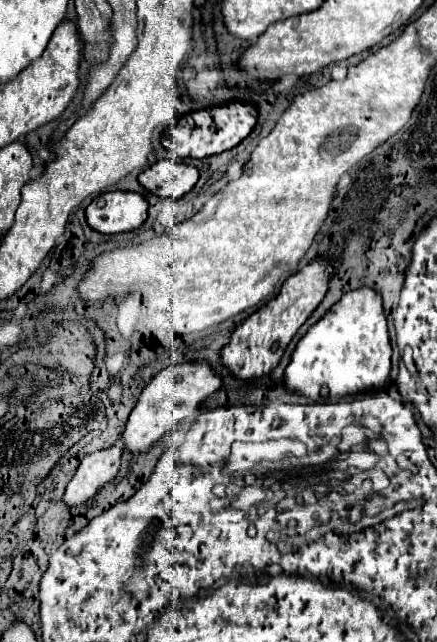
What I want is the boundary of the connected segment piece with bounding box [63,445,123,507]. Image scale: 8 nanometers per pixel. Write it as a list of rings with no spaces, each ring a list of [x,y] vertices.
[[[113,445],[113,447],[107,447],[107,449],[93,451],[89,455],[85,455],[79,461],[79,467],[77,467],[73,479],[69,481],[69,485],[65,489],[63,501],[69,507],[83,505],[105,483],[113,481],[117,477],[119,465],[121,465],[121,453],[123,453],[123,447]]]

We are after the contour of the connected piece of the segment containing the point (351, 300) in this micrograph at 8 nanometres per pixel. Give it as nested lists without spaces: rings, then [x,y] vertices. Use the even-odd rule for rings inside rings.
[[[359,287],[345,293],[325,317],[321,317],[297,343],[291,361],[285,369],[287,389],[295,389],[315,401],[339,401],[343,397],[353,397],[365,389],[381,387],[391,371],[391,341],[387,331],[387,317],[383,311],[381,297],[371,287]]]

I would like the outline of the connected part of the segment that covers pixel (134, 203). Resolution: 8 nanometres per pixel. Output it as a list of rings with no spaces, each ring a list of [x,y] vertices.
[[[109,191],[97,195],[85,209],[87,225],[103,235],[127,233],[147,219],[147,201],[139,193]]]

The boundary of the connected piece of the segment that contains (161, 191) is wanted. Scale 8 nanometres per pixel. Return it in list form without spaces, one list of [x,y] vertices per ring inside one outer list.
[[[159,159],[155,165],[139,173],[139,183],[153,195],[181,199],[193,189],[199,179],[199,171],[191,165],[177,163],[173,159]]]

